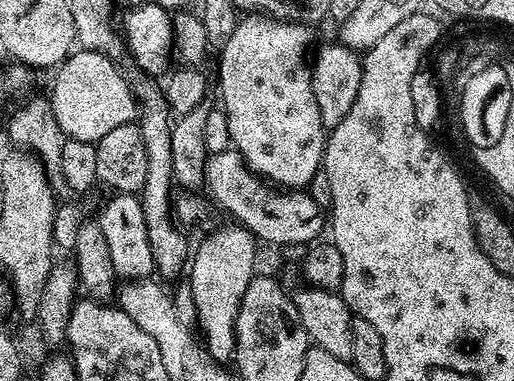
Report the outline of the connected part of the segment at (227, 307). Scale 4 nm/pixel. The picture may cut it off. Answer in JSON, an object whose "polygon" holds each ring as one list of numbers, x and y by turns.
{"polygon":[[230,223,224,229,219,229,216,233,211,233,199,245,199,250,194,250,193,262,190,264,191,276,189,282,192,287,192,295,196,305,196,315,198,317,198,328,203,328,203,337,201,333,201,341,205,346,211,360,220,363,227,363,235,356,235,320,237,319,237,311,241,307,241,299,245,295,245,291,249,287,251,278,256,276,255,269,255,245,256,238,243,225,238,223]]}

